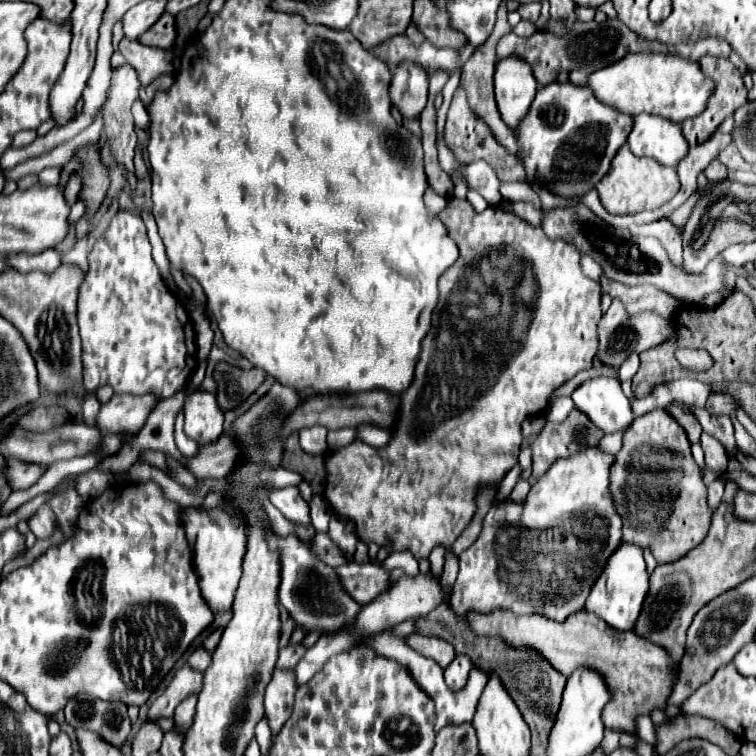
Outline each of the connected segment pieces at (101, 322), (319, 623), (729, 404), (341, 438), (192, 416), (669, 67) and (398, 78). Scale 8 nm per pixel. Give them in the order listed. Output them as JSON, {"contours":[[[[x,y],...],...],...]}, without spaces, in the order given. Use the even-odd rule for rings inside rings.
{"contours":[[[[122,211],[116,213],[108,231],[96,241],[88,261],[90,261],[90,269],[86,273],[86,279],[80,287],[80,297],[78,297],[78,325],[80,325],[80,337],[82,337],[82,363],[84,363],[84,389],[88,391],[88,381],[98,381],[100,385],[110,385],[114,389],[114,393],[132,393],[132,395],[142,395],[148,393],[152,389],[152,393],[156,395],[174,395],[178,389],[182,389],[182,385],[188,381],[188,377],[192,375],[198,359],[196,359],[196,347],[194,347],[194,337],[192,333],[186,331],[186,323],[180,319],[180,313],[186,313],[184,307],[180,305],[178,297],[174,293],[170,293],[170,289],[166,287],[164,279],[158,273],[158,267],[150,255],[152,245],[148,241],[146,235],[146,225],[142,221],[142,217],[138,213],[130,213],[130,211]]],[[[288,535],[284,539],[270,537],[270,547],[280,551],[282,555],[282,583],[278,591],[280,605],[284,605],[290,611],[298,625],[306,627],[308,631],[332,633],[354,619],[360,605],[354,603],[342,591],[338,577],[334,575],[334,569],[326,567],[324,563],[318,563],[318,559],[314,559],[314,555],[306,551],[304,543],[296,535]]],[[[712,393],[709,395],[706,401],[706,409],[716,415],[730,415],[732,411],[738,411],[742,409],[742,405],[730,397],[730,395],[724,395],[724,393]]],[[[342,428],[328,431],[326,442],[330,449],[335,449],[349,445],[356,438],[357,435],[354,428]]],[[[196,389],[184,403],[184,433],[198,445],[210,443],[224,433],[224,413],[216,403],[216,395]]],[[[630,53],[624,59],[592,73],[588,77],[588,87],[594,91],[598,101],[626,115],[648,113],[682,123],[706,109],[706,99],[714,85],[694,61],[670,53]]],[[[402,61],[388,87],[390,103],[404,119],[418,119],[428,99],[428,73],[412,61]]]]}

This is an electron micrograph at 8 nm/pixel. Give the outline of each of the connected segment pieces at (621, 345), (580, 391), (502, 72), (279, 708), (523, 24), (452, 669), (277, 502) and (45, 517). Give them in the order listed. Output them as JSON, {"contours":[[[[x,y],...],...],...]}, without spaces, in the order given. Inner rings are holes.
{"contours":[[[[612,299],[612,305],[602,315],[598,329],[600,329],[598,331],[598,339],[600,339],[598,357],[602,359],[602,363],[612,365],[612,367],[620,367],[622,361],[626,359],[628,351],[646,351],[646,349],[650,349],[650,347],[666,341],[674,333],[672,323],[668,319],[652,313],[652,311],[640,313],[638,317],[628,317],[626,311],[624,311],[624,307],[622,307],[622,303],[618,299]]],[[[590,379],[572,393],[572,399],[604,433],[624,431],[634,421],[632,405],[616,379]]],[[[508,55],[506,59],[498,59],[496,75],[494,75],[494,91],[500,115],[506,125],[512,129],[518,125],[518,119],[526,115],[538,83],[532,73],[532,67],[518,59],[518,55]]],[[[274,669],[272,681],[268,683],[266,695],[264,695],[264,713],[270,721],[272,733],[278,733],[286,723],[286,719],[292,715],[296,689],[298,689],[298,683],[296,683],[294,671]]],[[[521,20],[518,25],[512,29],[512,31],[520,37],[530,37],[534,32],[536,33],[538,29],[532,22]]],[[[456,655],[456,659],[444,669],[444,679],[446,685],[452,687],[454,691],[460,689],[466,683],[466,675],[472,669],[472,661],[468,655]]],[[[282,487],[282,489],[274,489],[270,495],[270,503],[282,511],[282,515],[292,521],[298,523],[302,527],[310,527],[310,507],[304,501],[304,497],[300,495],[298,487]]],[[[42,505],[30,519],[28,525],[38,539],[48,539],[56,531],[56,515],[48,505]]]]}

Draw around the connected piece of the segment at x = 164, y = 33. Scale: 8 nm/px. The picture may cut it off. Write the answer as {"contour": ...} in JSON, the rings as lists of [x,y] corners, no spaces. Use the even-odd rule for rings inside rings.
{"contour":[[[164,13],[146,33],[138,37],[142,45],[158,47],[158,49],[168,49],[176,39],[176,29],[174,29],[174,15]]]}

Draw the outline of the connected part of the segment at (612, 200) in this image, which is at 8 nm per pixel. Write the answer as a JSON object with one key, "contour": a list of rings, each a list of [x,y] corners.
{"contour":[[[624,145],[612,159],[610,171],[596,185],[606,211],[614,215],[634,215],[642,209],[658,209],[678,193],[678,175],[674,167],[666,167],[652,157],[636,157]]]}

